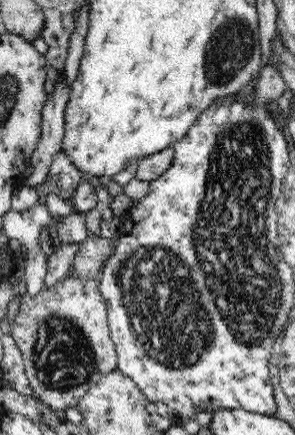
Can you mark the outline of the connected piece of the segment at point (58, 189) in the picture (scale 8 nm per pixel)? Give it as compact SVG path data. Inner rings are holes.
M61 150L54 157L52 169L47 177L47 181L54 185L53 191L62 200L72 198L72 195L76 194L76 189L82 184L82 176L70 157L72 156Z

